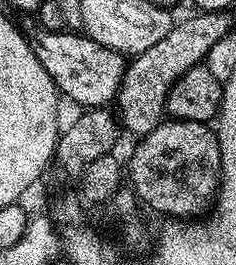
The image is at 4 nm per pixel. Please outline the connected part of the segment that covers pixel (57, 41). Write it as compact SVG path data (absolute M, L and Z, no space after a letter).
M36 29L34 38L30 39L31 50L41 60L41 68L49 72L53 84L59 89L60 95L71 102L76 102L79 108L107 108L119 97L119 89L123 83L123 77L127 72L128 59L118 49L104 46L101 42L95 42L83 32L72 32L70 29L44 30Z

